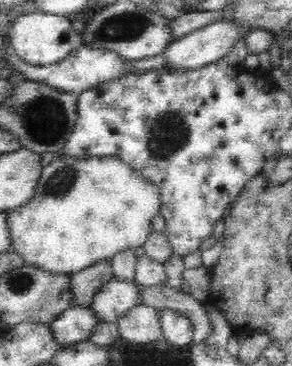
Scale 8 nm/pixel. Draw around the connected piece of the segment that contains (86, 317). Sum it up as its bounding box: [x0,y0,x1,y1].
[46,304,98,345]

